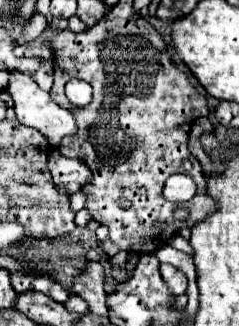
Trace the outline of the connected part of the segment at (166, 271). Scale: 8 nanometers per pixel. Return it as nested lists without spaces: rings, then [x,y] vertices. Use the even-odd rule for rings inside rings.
[[[161,264],[161,276],[173,298],[179,298],[181,294],[185,294],[187,278],[181,270],[175,270],[175,266],[171,266],[171,264]]]

